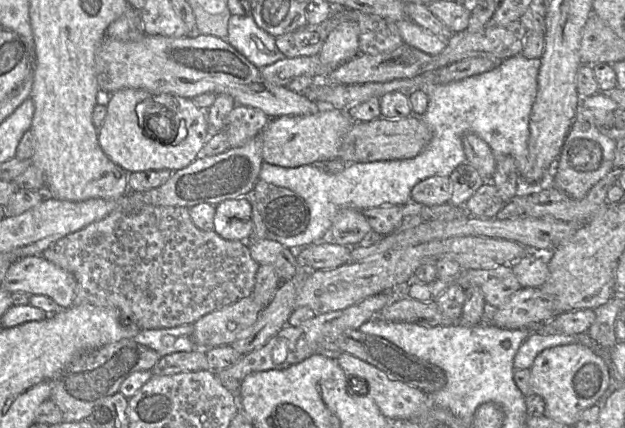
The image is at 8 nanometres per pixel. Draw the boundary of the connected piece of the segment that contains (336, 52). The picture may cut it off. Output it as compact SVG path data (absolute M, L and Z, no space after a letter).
M355 22L339 24L325 40L320 61L329 68L337 68L359 55L359 28Z

